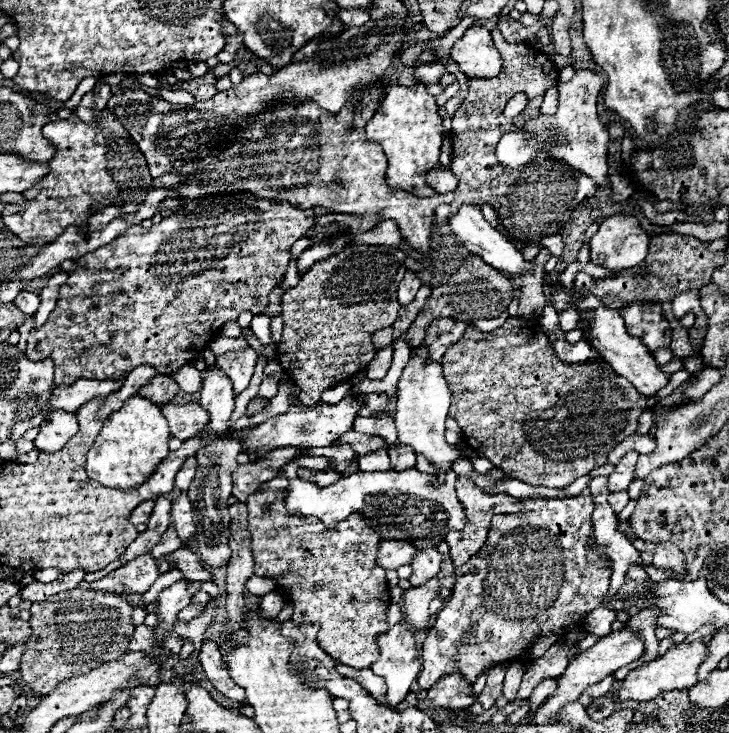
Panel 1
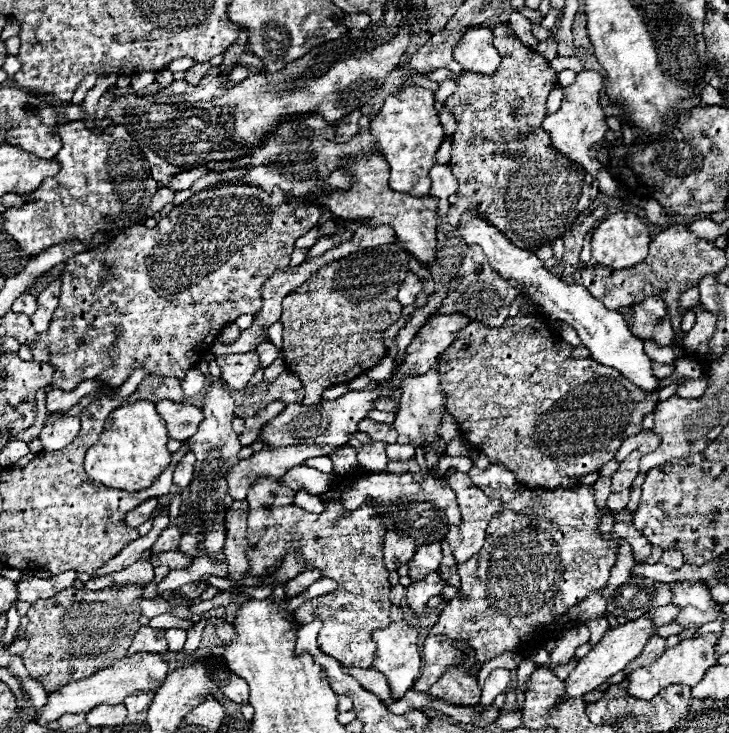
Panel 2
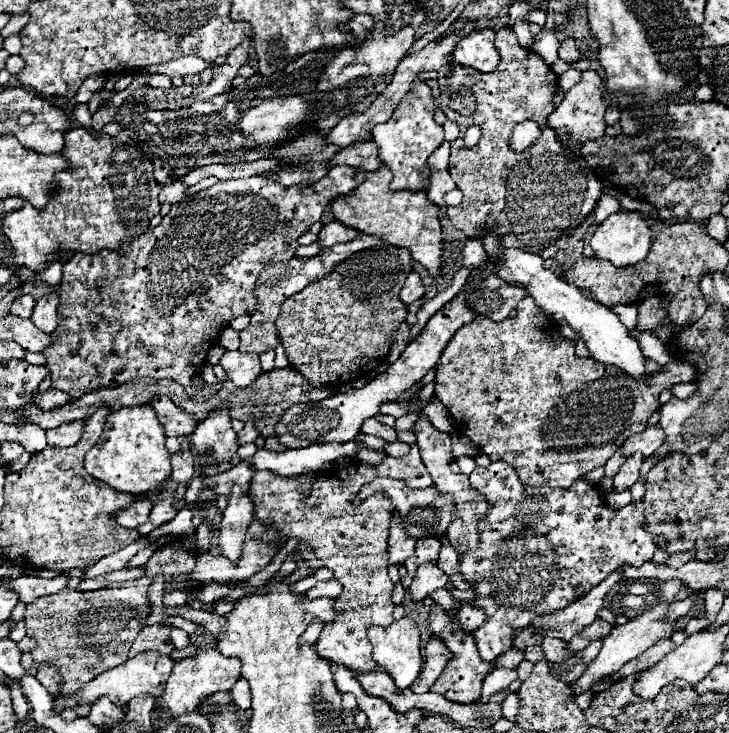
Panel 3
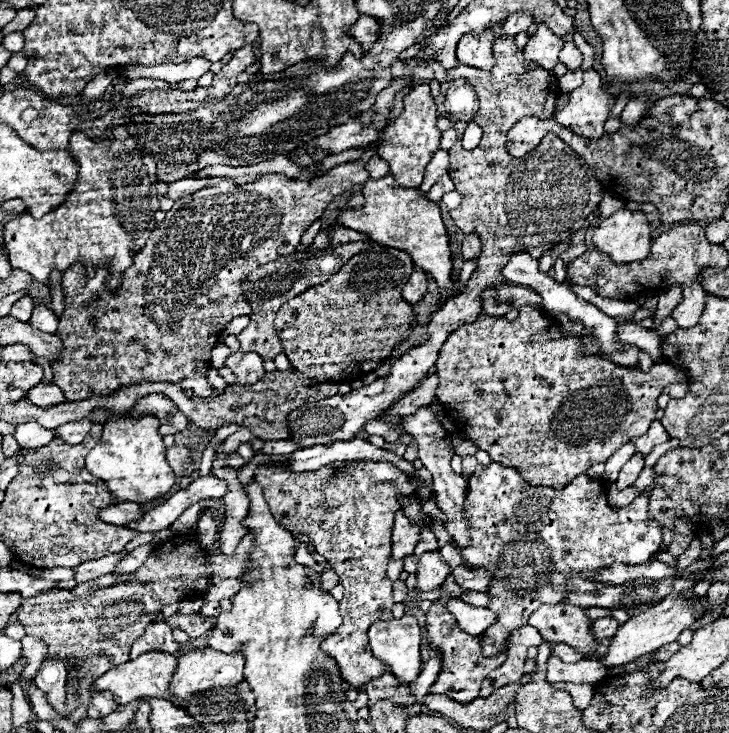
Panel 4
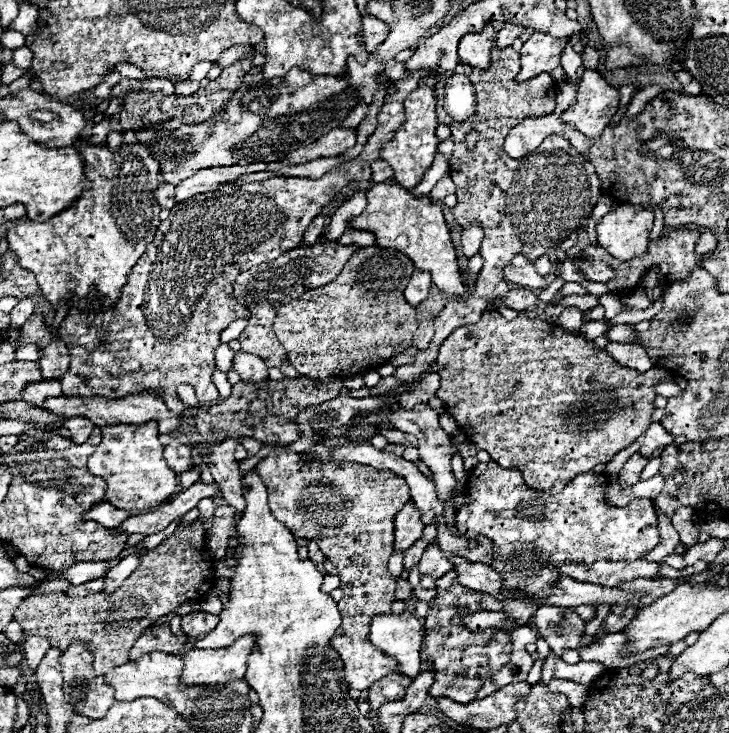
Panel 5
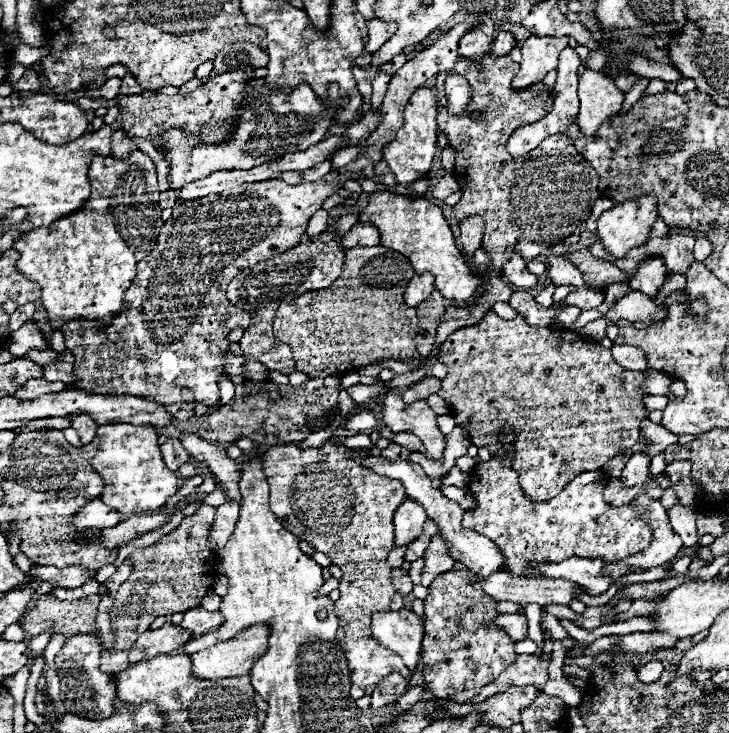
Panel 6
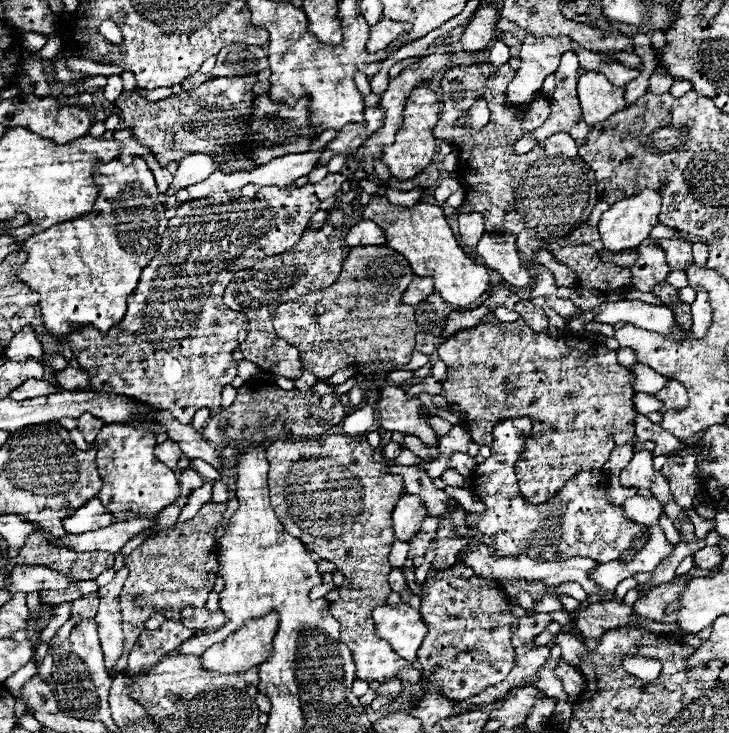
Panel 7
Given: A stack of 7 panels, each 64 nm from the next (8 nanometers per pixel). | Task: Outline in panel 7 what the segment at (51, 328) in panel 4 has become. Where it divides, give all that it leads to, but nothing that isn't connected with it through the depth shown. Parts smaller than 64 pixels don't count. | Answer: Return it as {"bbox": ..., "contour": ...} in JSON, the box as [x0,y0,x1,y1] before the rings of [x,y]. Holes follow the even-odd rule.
{"bbox":[4,328,44,360],"contour":[[[24,328],[20,334],[16,334],[12,338],[12,342],[8,344],[8,348],[4,350],[4,356],[8,360],[24,360],[24,358],[40,358],[44,352],[42,352],[42,346],[38,342],[38,338],[34,336],[32,328]]]}

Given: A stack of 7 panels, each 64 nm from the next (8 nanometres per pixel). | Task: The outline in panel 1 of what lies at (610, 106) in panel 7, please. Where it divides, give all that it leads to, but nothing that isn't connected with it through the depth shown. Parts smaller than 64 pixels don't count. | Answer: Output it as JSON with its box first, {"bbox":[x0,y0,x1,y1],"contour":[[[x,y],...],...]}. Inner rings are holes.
{"bbox":[496,70,610,188],"contour":[[[576,70],[574,78],[570,82],[560,82],[560,102],[558,102],[558,112],[552,116],[540,114],[536,120],[528,120],[524,126],[524,132],[506,132],[498,146],[496,146],[496,156],[498,160],[508,166],[508,168],[520,168],[528,164],[534,154],[538,152],[548,152],[556,160],[584,172],[590,176],[598,186],[610,188],[610,176],[608,176],[608,164],[606,164],[606,154],[608,154],[608,128],[600,122],[598,118],[598,94],[604,86],[604,78],[600,74],[594,74],[590,70]]]}

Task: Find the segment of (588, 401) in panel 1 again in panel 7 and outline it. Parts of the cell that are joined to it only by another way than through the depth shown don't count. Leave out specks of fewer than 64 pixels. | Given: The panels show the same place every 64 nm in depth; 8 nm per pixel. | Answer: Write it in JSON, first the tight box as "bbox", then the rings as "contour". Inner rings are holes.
{"bbox":[438,320,636,504],"contour":[[[516,320],[516,322],[498,322],[498,324],[480,324],[480,326],[474,326],[474,328],[468,328],[468,330],[462,330],[454,336],[450,336],[444,344],[438,346],[438,356],[448,364],[448,380],[442,382],[442,396],[450,402],[450,404],[458,404],[462,408],[462,414],[466,416],[466,426],[472,434],[472,440],[480,446],[490,446],[492,444],[492,428],[496,422],[504,420],[504,418],[518,418],[518,416],[528,416],[532,418],[532,436],[528,438],[526,442],[526,450],[522,452],[520,460],[516,462],[516,474],[518,474],[518,484],[520,484],[520,490],[522,490],[522,496],[532,502],[532,504],[542,504],[546,502],[548,498],[552,498],[560,486],[564,486],[576,472],[580,470],[598,470],[606,464],[606,460],[610,458],[610,452],[620,446],[620,444],[628,444],[632,440],[636,440],[636,432],[634,432],[634,418],[636,418],[636,410],[632,406],[632,396],[634,396],[634,390],[632,390],[632,374],[628,368],[620,366],[618,360],[616,360],[616,350],[610,350],[610,348],[602,348],[602,346],[596,346],[596,344],[590,344],[588,340],[580,340],[578,336],[570,336],[570,334],[564,334],[564,336],[550,336],[548,332],[542,332],[542,334],[534,334],[526,324],[524,320]]]}

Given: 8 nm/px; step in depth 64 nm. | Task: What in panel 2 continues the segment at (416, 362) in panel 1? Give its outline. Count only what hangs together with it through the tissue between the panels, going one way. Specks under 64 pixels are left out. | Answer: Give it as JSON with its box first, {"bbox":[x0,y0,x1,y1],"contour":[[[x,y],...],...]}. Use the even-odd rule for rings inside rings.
{"bbox":[394,370,444,446],"contour":[[[428,370],[422,376],[410,376],[402,388],[400,388],[400,410],[394,420],[394,428],[398,434],[406,434],[414,440],[416,446],[422,446],[422,442],[432,442],[438,436],[440,428],[440,416],[444,412],[444,394],[440,390],[440,376],[438,370]]]}

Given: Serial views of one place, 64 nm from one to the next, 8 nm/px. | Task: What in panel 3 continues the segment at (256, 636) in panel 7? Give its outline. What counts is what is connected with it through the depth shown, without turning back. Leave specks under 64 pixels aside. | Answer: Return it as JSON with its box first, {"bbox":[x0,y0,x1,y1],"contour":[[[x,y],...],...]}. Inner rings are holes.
{"bbox":[156,648,240,716],"contour":[[[216,648],[210,650],[200,650],[190,658],[180,660],[168,682],[166,682],[166,690],[160,698],[156,698],[156,706],[162,706],[164,710],[168,710],[174,716],[192,712],[196,708],[198,702],[202,702],[206,696],[214,694],[216,690],[230,690],[238,680],[240,680],[240,660],[238,658],[228,658],[224,654],[220,654]]]}

